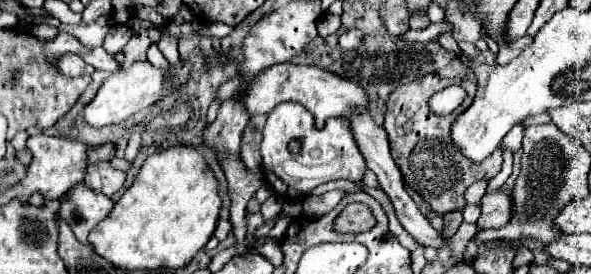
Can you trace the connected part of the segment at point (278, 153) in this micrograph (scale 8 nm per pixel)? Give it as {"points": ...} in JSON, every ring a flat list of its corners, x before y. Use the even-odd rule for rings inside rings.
{"points":[[279,104,273,112,269,112,263,130,261,156,267,184,283,198,303,198,319,184,337,178,359,182,367,172,365,158,351,130,351,122,347,118,329,118,319,128,311,112,307,112,301,104],[293,138,299,138,303,144,299,154,289,154,287,150,287,144]]}

